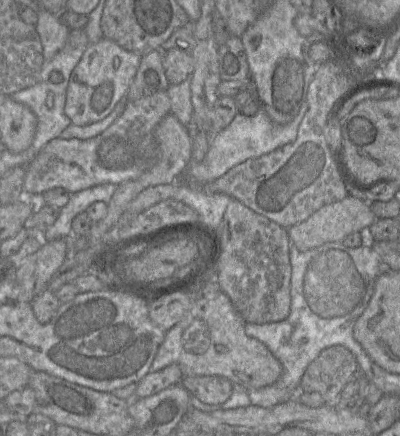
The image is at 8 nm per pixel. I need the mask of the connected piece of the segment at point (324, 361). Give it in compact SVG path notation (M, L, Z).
M342 345L323 349L301 377L299 392L318 392L325 405L337 407L340 394L358 369L354 354Z

